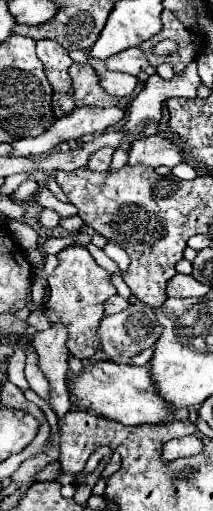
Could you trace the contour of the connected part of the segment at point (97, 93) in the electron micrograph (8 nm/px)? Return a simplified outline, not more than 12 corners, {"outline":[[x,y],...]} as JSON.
{"outline":[[71,64],[75,108],[117,106],[97,72],[85,64]]}

